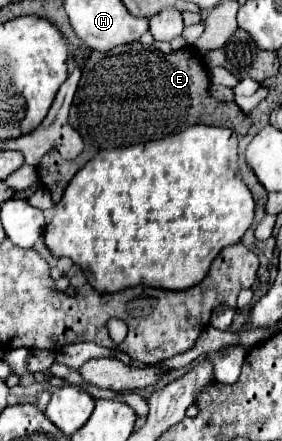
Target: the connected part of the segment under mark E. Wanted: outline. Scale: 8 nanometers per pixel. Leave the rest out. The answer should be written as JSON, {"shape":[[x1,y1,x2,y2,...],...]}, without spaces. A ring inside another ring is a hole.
{"shape":[[133,42,111,52,91,52,69,112,69,124,81,134,85,150,75,160,63,160,55,148,49,150,37,166,39,180,51,192,53,204,57,204,75,172,99,150,159,140,179,134,193,124,231,128,241,134,243,118,247,134,251,116,243,116,235,102,219,104,209,96,209,74,195,50,161,54,157,48,143,48,139,42]]}

